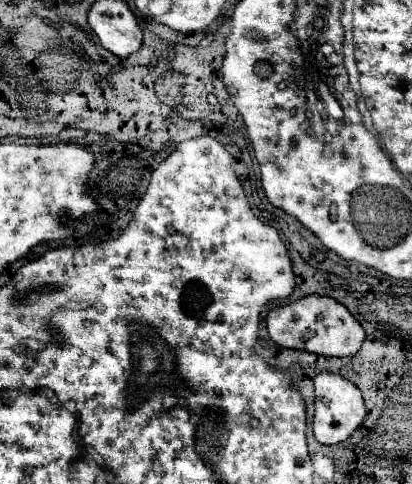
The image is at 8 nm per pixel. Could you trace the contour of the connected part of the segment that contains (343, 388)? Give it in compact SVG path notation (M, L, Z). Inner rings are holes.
M322 371L314 377L314 387L316 387L316 399L314 401L314 437L322 445L334 445L340 441L346 441L360 425L364 425L366 419L366 403L362 399L360 389L348 381L342 375Z

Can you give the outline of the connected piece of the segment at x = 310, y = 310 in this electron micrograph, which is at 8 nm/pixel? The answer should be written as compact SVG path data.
M306 295L292 305L270 309L266 325L270 339L280 347L302 349L326 357L354 355L366 337L362 325L352 317L352 313L342 303L338 303L332 297L320 297L320 295Z

